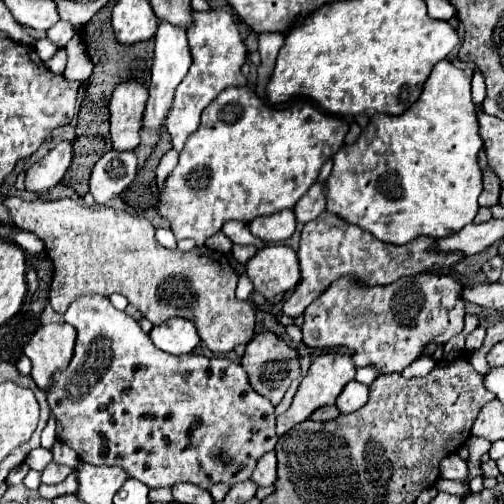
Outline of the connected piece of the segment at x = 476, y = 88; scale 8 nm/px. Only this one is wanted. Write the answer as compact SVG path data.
M481 72L473 74L473 100L475 104L483 104L485 100L485 82L483 82Z

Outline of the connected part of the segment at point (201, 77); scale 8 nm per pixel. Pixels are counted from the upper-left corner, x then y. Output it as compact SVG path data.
M213 10L209 14L193 12L193 24L187 30L187 38L189 38L189 46L191 46L193 64L191 64L187 76L183 78L183 82L175 90L173 108L171 108L171 114L165 122L165 128L169 130L171 138L173 138L173 148L179 154L183 152L187 138L195 132L195 128L199 128L199 120L201 120L203 110L225 88L231 88L231 86L239 88L239 86L247 84L247 80L241 74L241 66L245 62L247 48L241 42L239 30L237 30L229 12L223 12L223 10Z

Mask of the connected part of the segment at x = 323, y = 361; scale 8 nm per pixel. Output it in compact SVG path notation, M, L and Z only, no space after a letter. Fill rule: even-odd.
M329 352L329 354L321 354L317 356L311 366L309 366L309 372L307 376L301 380L301 386L289 406L289 410L283 414L283 416L277 416L277 434L283 436L287 430L291 430L295 424L303 422L309 418L309 414L315 410L315 408L321 408L321 406L327 406L327 404L333 404L335 398L341 394L341 390L345 388L347 382L351 382L355 378L355 362L353 362L353 356L349 354L339 354L339 352Z

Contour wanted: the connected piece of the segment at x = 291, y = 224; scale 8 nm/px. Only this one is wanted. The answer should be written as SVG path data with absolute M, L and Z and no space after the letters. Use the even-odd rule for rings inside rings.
M283 210L283 212L269 214L269 216L257 216L249 224L249 230L255 238L263 242L287 240L295 232L295 214L293 210Z

